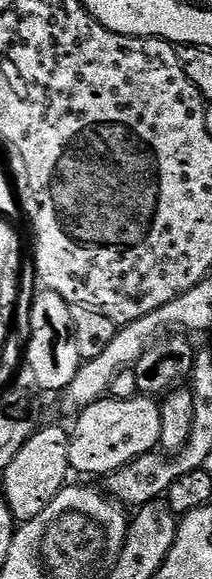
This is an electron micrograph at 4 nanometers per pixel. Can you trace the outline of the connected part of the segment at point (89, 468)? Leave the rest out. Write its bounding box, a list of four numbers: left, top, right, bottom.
[70,397,162,475]

